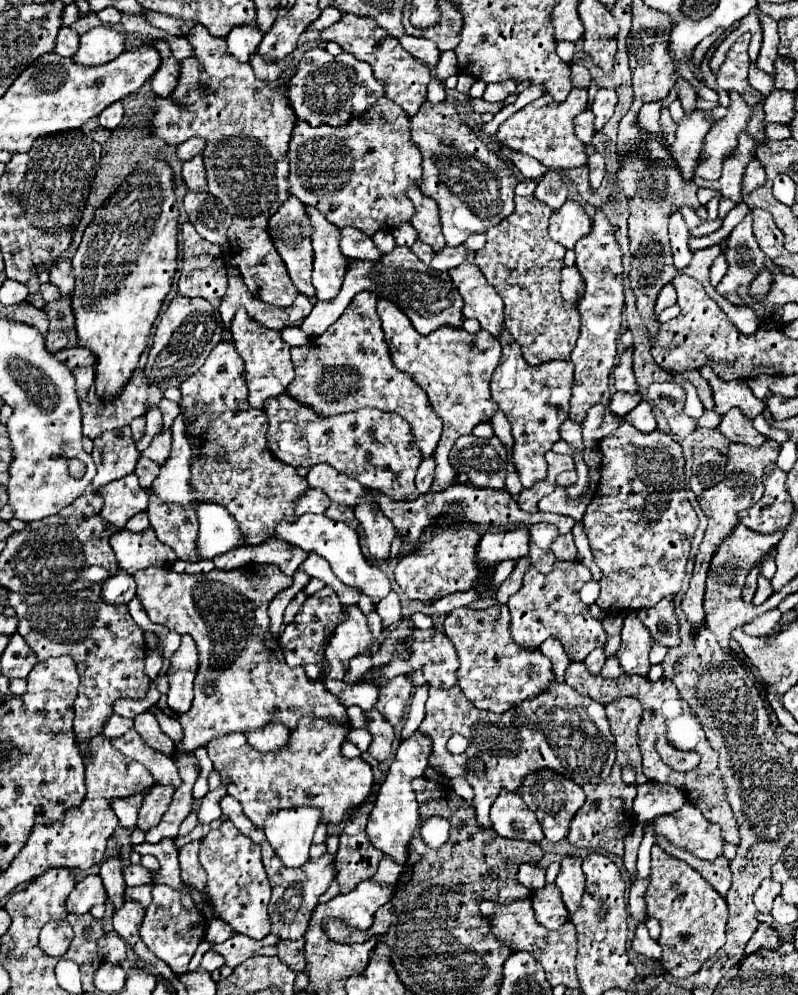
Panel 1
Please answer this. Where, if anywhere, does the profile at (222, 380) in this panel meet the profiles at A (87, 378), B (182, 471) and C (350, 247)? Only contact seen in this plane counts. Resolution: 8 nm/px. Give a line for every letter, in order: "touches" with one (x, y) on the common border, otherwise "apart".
A: apart
B: touches (191, 455)
C: apart

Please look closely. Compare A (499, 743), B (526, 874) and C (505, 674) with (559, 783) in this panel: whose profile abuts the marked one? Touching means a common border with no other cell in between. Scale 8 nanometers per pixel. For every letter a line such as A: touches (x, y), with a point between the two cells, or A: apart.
A: touches (552, 771)
B: apart
C: apart

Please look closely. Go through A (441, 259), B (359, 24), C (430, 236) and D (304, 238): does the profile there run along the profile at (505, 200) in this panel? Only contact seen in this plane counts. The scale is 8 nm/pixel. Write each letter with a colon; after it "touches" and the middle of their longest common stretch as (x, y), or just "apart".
A: touches (455, 245)
B: touches (419, 109)
C: touches (438, 211)
D: apart

